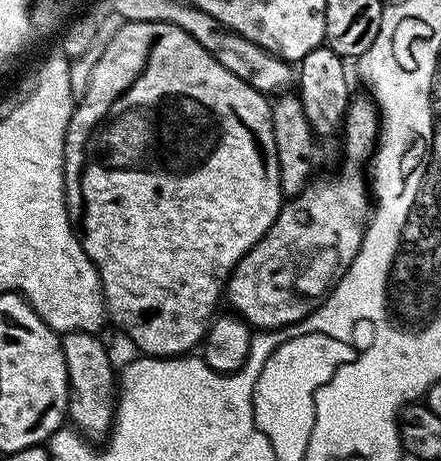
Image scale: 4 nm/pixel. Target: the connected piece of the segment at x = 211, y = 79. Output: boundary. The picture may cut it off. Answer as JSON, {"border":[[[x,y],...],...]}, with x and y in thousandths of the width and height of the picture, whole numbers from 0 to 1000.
{"border":[[[297,48],[274,50],[274,61],[254,78],[254,89],[236,104],[236,115],[218,130],[218,141],[209,148],[209,167],[200,174],[200,193],[190,200],[190,210],[179,210],[177,223],[166,232],[159,273],[150,295],[150,317],[145,319],[145,419],[154,432],[154,458],[166,479],[177,482],[177,510],[181,527],[190,531],[195,551],[209,562],[209,573],[222,586],[227,597],[227,620],[236,627],[236,657],[240,662],[243,683],[299,735],[299,746],[324,770],[361,772],[365,777],[388,777],[413,772],[438,761],[435,755],[456,744],[463,731],[472,727],[472,705],[481,701],[492,683],[490,657],[501,657],[503,636],[510,631],[517,603],[526,594],[526,584],[535,570],[553,557],[562,544],[585,527],[603,508],[608,492],[621,484],[626,469],[635,462],[639,449],[639,419],[635,414],[635,371],[630,369],[630,325],[621,317],[621,282],[617,280],[617,228],[610,210],[601,202],[576,195],[549,169],[531,169],[512,143],[503,143],[483,126],[472,111],[449,89],[431,78],[422,65],[413,65],[392,52],[370,52],[367,48]]]}

